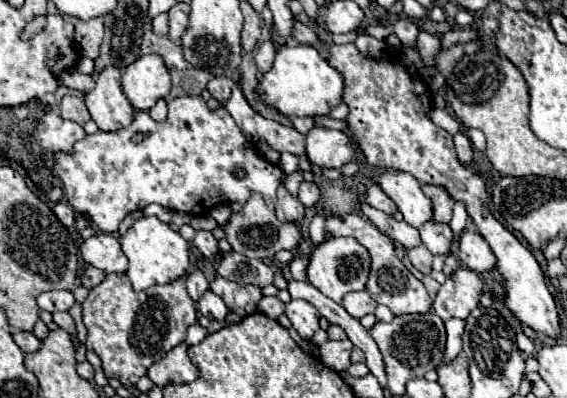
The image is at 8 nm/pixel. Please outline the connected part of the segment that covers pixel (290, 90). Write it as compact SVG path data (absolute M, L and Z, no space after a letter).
M307 44L281 46L277 50L273 68L265 72L263 80L259 82L257 92L267 106L273 106L285 116L327 116L333 108L337 108L343 102L343 76L313 46L307 46Z

